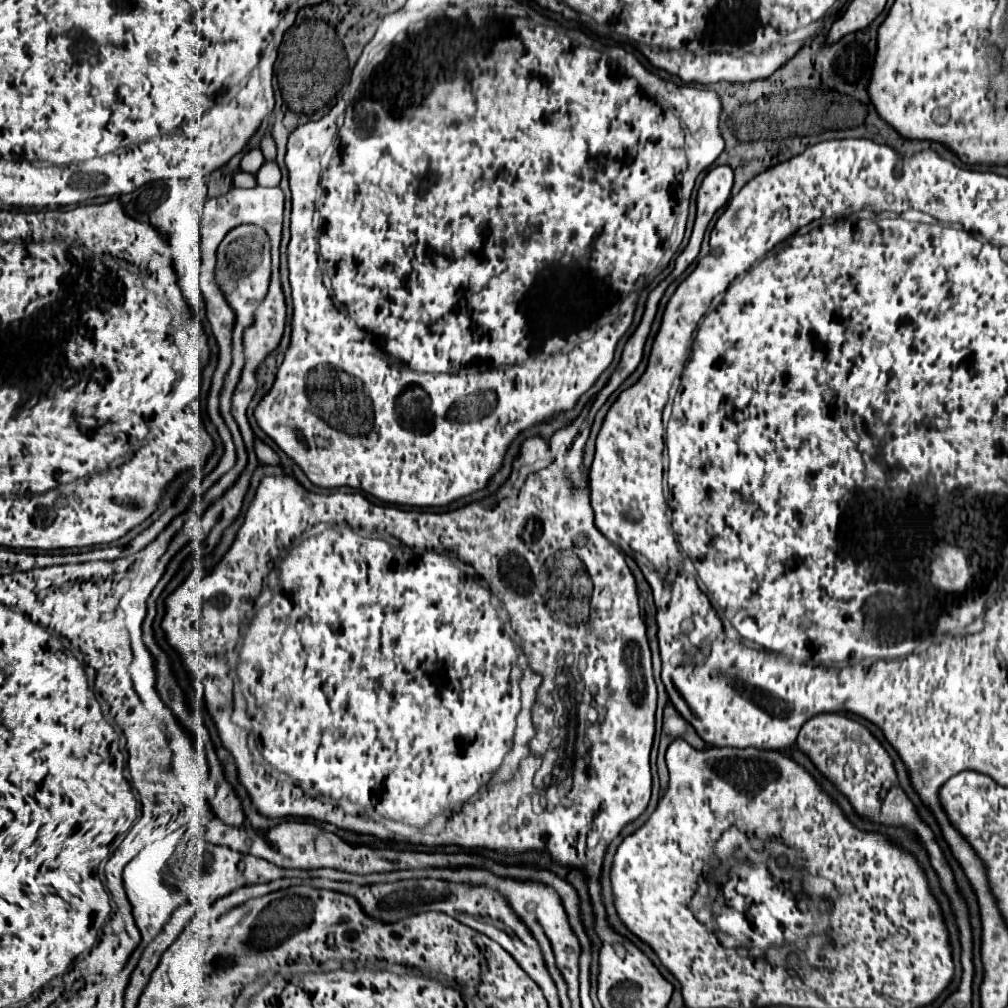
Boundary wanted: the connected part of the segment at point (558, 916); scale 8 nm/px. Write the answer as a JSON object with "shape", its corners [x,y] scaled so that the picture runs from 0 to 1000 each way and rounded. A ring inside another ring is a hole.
{"shape":[[[451,861],[451,863],[445,863],[445,867],[441,867],[441,871],[455,871],[455,873],[485,873],[485,879],[489,879],[493,885],[501,887],[505,897],[509,899],[512,907],[515,911],[533,911],[533,915],[537,915],[543,931],[547,933],[547,938],[549,938],[549,944],[551,944],[551,950],[553,950],[553,958],[545,958],[543,952],[541,956],[545,965],[555,964],[559,966],[559,970],[570,970],[570,986],[574,986],[574,946],[576,944],[576,937],[570,929],[570,925],[566,923],[566,917],[564,917],[564,911],[563,911],[563,905],[557,897],[557,891],[555,887],[551,887],[549,881],[537,877],[537,875],[517,875],[517,873],[505,873],[505,871],[495,871],[493,867],[485,865],[485,863],[477,863],[477,861]]]}

